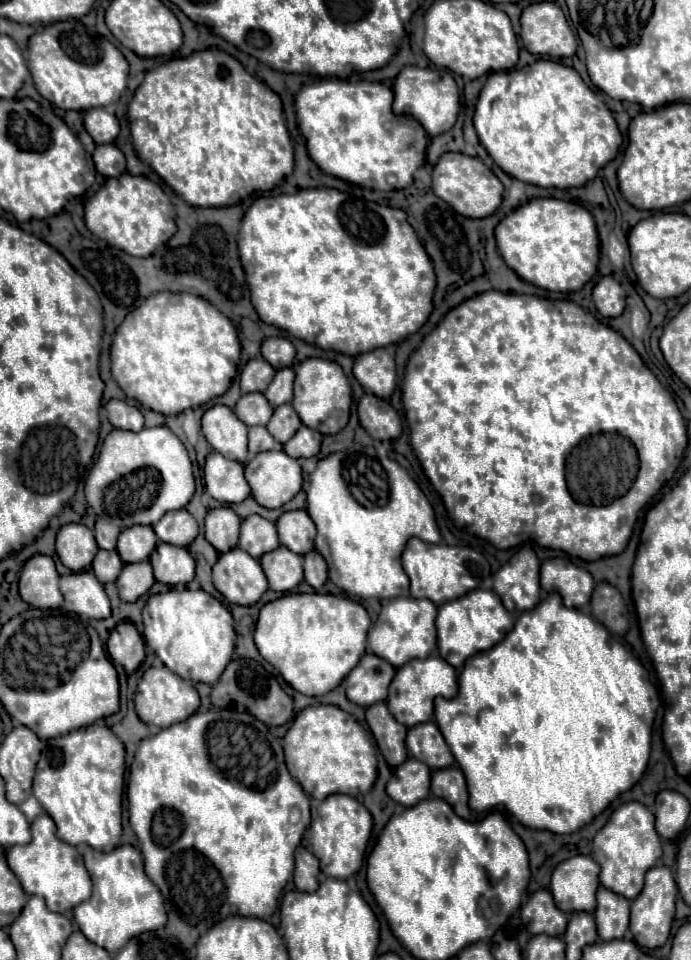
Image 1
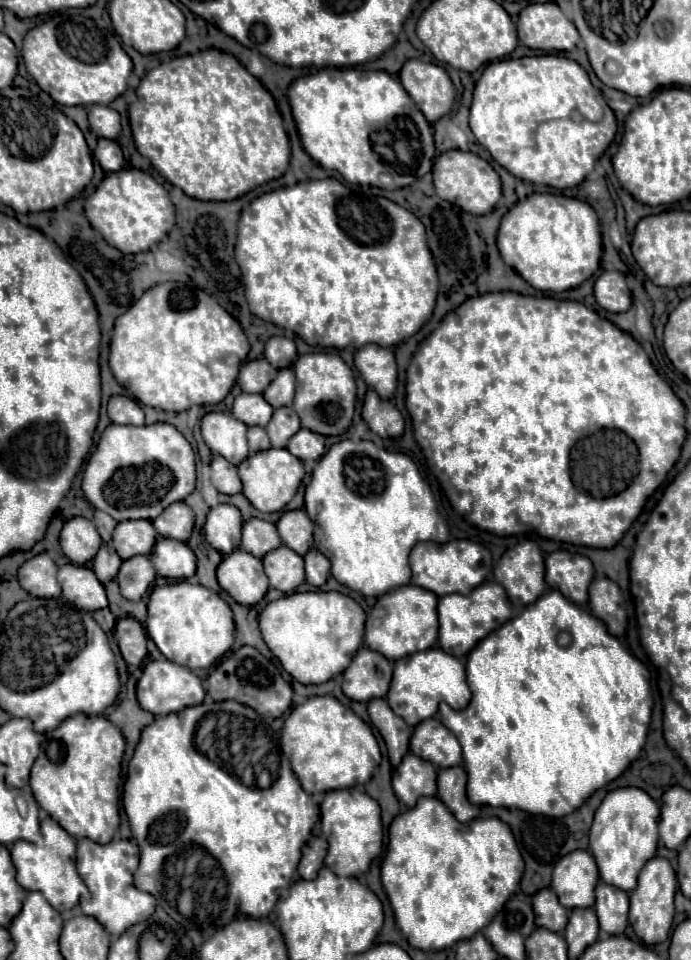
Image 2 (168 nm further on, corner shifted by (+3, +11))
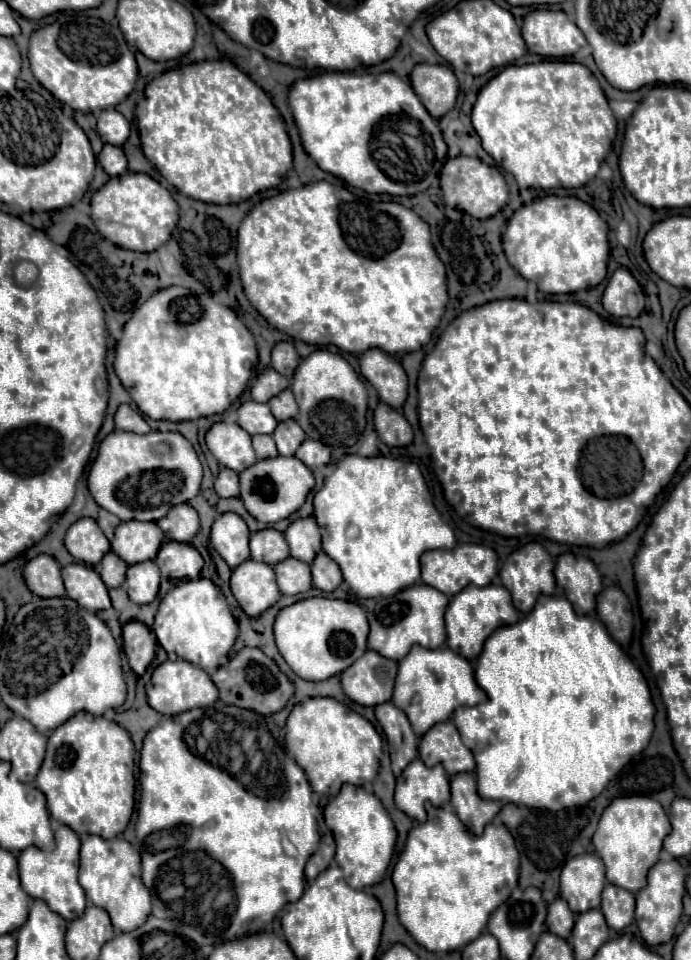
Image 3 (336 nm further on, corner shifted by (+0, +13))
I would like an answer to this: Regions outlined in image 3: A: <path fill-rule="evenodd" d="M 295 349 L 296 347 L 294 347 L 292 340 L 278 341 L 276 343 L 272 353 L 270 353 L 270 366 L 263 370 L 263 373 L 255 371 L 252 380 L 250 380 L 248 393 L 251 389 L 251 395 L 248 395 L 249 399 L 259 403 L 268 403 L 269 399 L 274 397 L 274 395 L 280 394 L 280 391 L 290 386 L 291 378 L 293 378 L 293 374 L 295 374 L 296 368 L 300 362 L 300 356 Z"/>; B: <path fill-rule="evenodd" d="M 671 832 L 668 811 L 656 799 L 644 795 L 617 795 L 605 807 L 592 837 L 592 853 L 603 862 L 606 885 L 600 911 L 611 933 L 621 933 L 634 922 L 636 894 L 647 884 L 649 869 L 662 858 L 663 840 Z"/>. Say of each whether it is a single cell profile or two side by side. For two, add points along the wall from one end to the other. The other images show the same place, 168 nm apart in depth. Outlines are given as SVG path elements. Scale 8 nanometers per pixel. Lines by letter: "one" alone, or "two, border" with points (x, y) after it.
A: two, border (269, 366), (280, 372), (290, 381)
B: two, border (606, 882), (626, 888), (633, 894)

